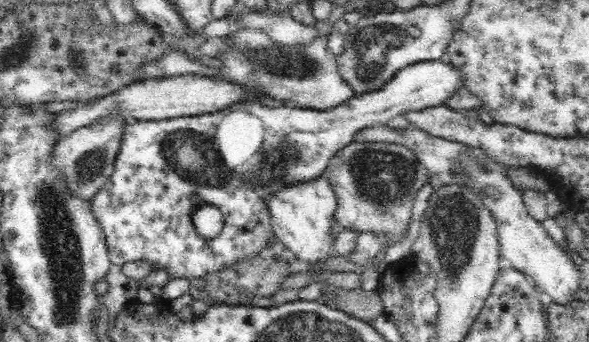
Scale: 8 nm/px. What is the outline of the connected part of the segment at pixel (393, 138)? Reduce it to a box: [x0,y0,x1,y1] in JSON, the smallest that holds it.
[354,122,463,174]

